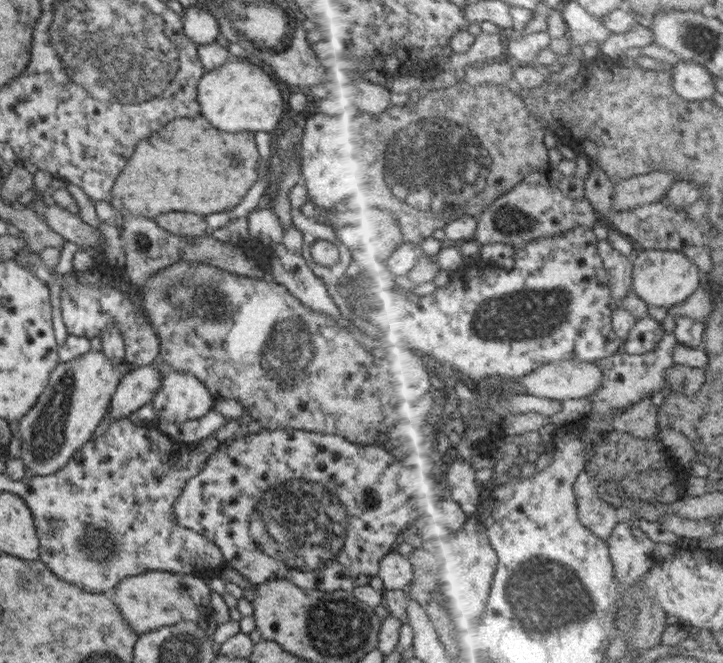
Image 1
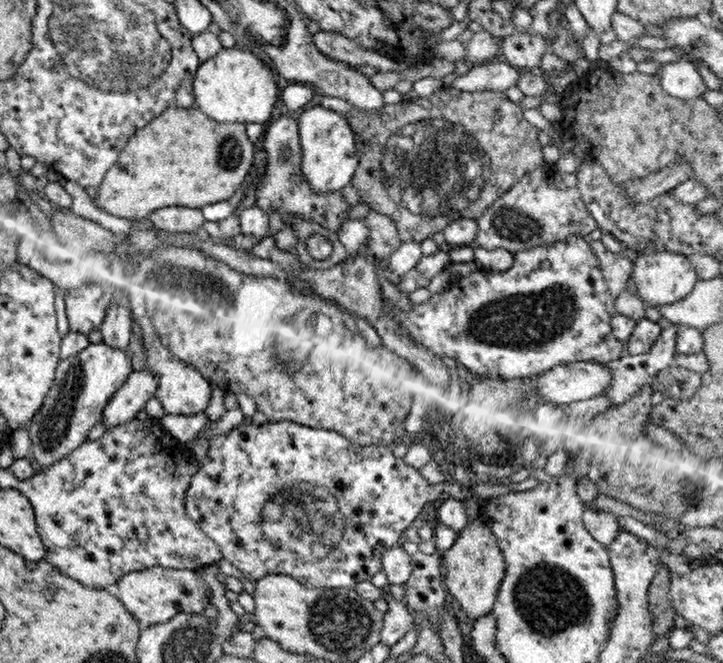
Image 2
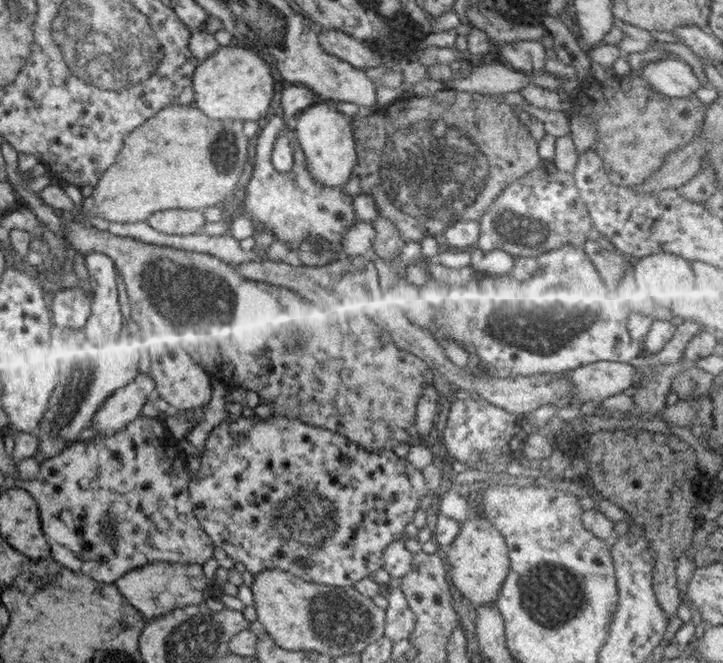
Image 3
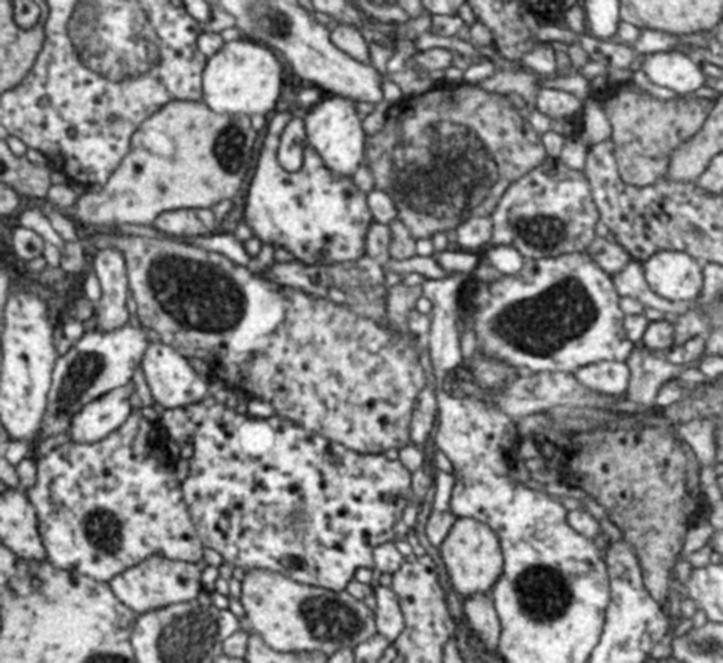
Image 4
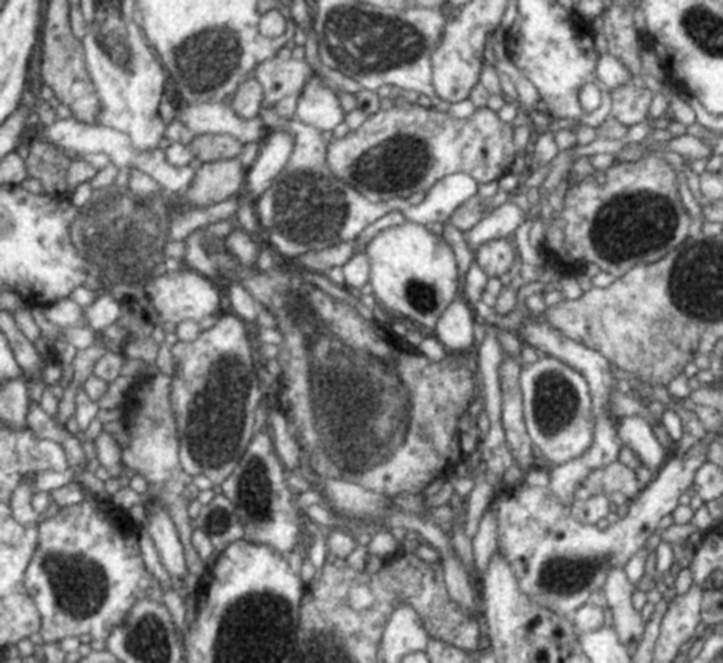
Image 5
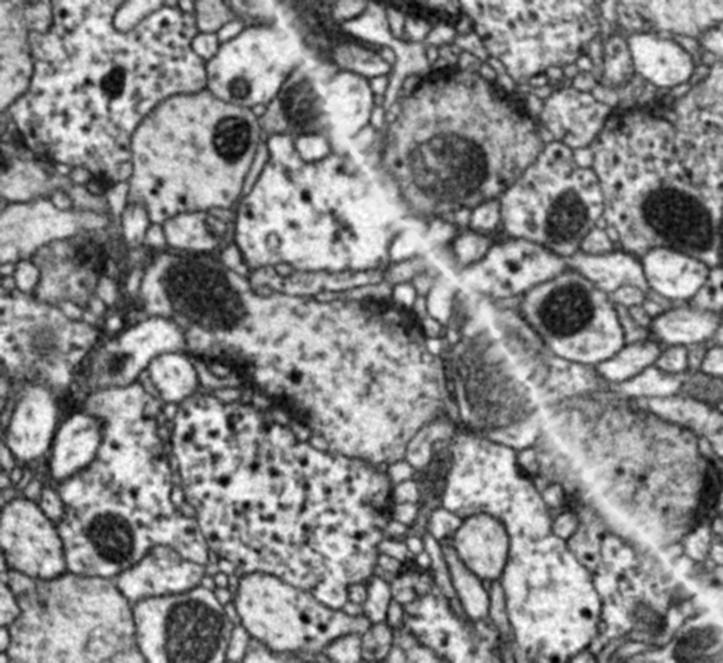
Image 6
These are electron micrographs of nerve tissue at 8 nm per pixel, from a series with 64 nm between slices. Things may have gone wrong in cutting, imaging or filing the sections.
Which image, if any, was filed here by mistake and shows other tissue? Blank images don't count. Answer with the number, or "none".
5

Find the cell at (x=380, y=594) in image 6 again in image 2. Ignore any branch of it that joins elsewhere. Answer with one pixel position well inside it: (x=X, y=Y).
(x=397, y=621)

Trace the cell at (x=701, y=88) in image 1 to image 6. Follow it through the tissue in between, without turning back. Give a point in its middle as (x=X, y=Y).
(x=656, y=58)

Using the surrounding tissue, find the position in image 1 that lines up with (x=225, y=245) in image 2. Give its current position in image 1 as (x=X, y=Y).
(x=231, y=252)

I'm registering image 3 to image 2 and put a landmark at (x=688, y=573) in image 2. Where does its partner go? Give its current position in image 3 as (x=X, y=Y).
(x=690, y=570)

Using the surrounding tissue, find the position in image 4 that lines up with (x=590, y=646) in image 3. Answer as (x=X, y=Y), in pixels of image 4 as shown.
(x=583, y=647)

